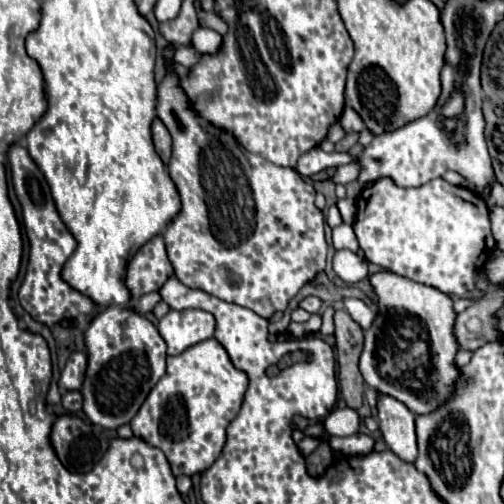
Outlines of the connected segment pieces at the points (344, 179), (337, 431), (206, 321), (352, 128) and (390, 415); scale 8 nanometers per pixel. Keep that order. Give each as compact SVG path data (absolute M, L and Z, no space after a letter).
M355 159L355 163L347 163L347 165L337 167L337 173L333 175L333 181L347 185L347 183L355 181L357 177L359 177L359 159Z
M345 407L345 409L333 409L331 415L323 419L323 431L327 435L337 435L337 437L347 437L357 433L359 429L359 415L357 411Z
M201 309L169 311L157 325L167 343L167 355L179 355L187 347L211 339L215 333L215 317Z
M345 107L339 123L341 123L341 127L343 127L343 131L345 131L347 135L349 135L349 133L361 133L361 129L363 129L363 123L361 123L359 115L357 115L351 107Z
M377 395L377 419L383 441L387 447L407 463L413 463L417 457L417 443L415 443L415 415L403 407L391 395Z

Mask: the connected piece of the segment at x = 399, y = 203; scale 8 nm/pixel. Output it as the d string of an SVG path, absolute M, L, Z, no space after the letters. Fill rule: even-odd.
M441 177L431 179L431 183L425 183L423 187L395 187L391 179L379 179L379 183L371 183L371 187L361 191L357 203L361 203L361 207L357 211L353 231L365 259L417 283L431 285L447 295L463 297L471 293L475 289L477 271L497 249L485 201L467 187L451 185Z

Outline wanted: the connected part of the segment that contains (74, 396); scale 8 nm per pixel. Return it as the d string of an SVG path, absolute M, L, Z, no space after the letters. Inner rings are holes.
M65 391L61 403L67 411L79 411L83 407L83 395L79 391Z

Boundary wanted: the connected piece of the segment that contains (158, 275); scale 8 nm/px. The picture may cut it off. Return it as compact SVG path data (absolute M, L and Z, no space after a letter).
M155 235L129 261L125 287L135 301L151 291L159 291L159 287L163 287L171 275L173 267L165 251L163 237Z

